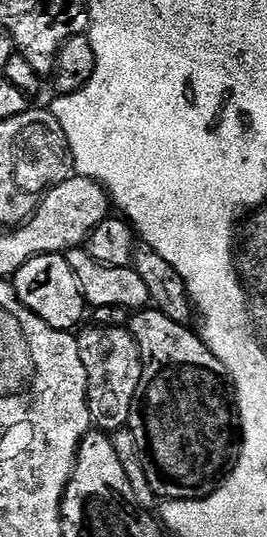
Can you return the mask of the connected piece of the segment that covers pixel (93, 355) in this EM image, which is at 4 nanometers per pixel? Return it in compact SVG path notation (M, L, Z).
M97 324L91 327L91 330L83 329L77 335L80 360L84 360L90 381L90 417L93 425L102 432L127 429L131 425L130 413L134 410L134 401L137 398L139 401L144 386L142 353L138 341L124 327Z

